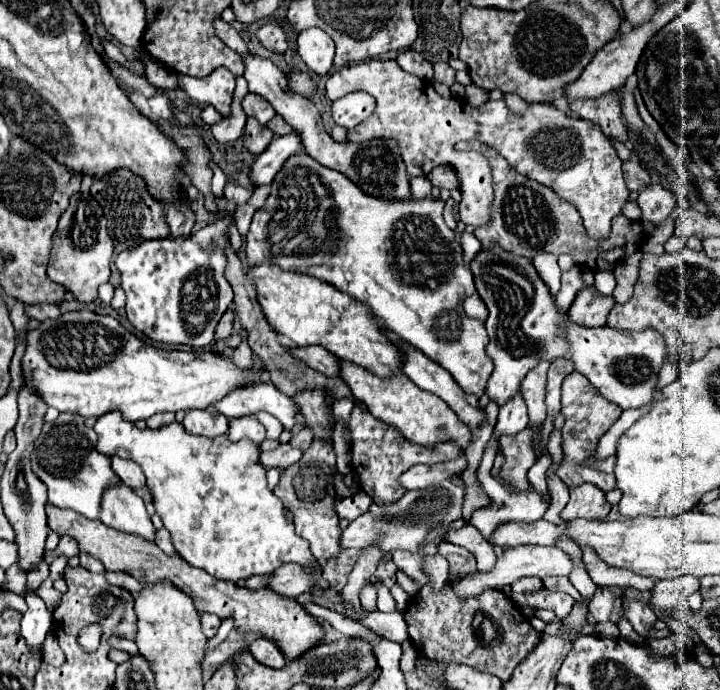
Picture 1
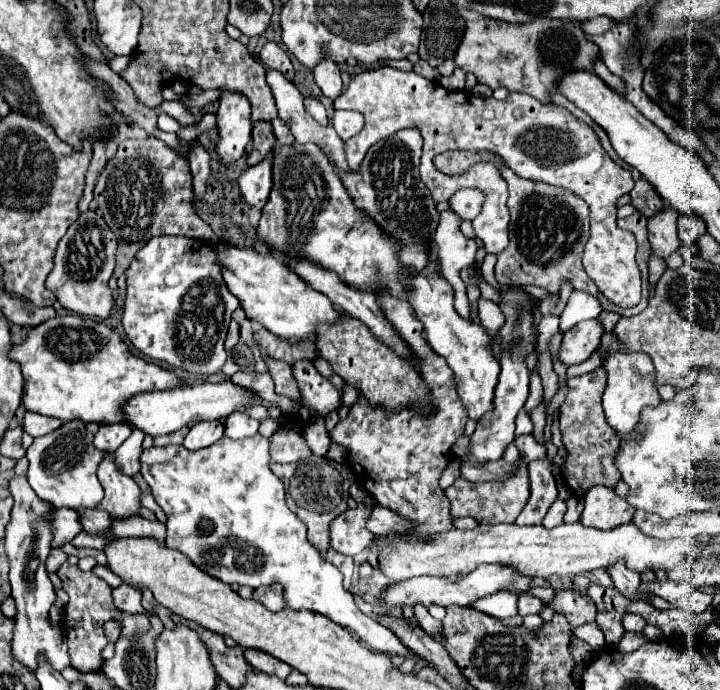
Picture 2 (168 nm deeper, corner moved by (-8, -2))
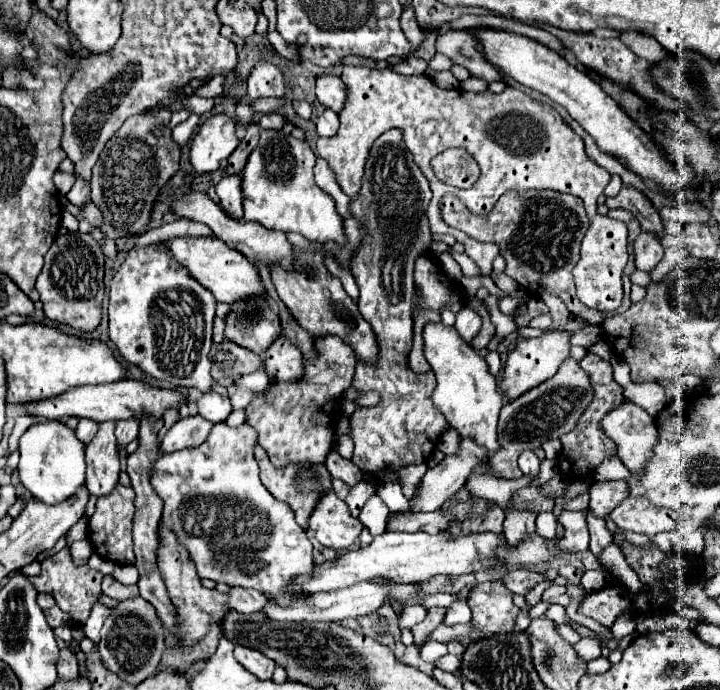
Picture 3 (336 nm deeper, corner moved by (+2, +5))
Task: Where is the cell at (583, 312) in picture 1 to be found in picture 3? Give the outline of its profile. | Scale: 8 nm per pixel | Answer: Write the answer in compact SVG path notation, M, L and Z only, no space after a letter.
M550 332L542 338L528 338L518 342L518 346L508 354L504 366L504 378L498 382L498 390L506 396L506 400L514 400L528 392L530 388L538 386L542 380L554 376L562 360L570 354L570 334L568 332Z

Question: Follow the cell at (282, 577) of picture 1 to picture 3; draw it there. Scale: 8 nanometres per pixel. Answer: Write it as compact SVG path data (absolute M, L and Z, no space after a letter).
M160 524L158 538L160 538L160 546L156 550L158 552L158 568L160 568L160 574L166 582L168 596L176 608L176 616L178 616L180 626L176 632L172 632L176 642L178 642L178 648L164 652L156 672L172 670L178 674L188 674L192 664L196 664L198 660L208 660L216 652L216 646L218 646L220 638L224 636L222 620L220 620L222 616L226 616L230 610L240 612L240 614L258 612L264 608L264 604L268 600L264 594L254 592L254 590L246 590L246 588L230 588L230 594L220 594L218 590L204 588L198 574L196 574L196 566L194 566L190 554L186 552L186 548L182 548L176 534L170 528L164 528Z

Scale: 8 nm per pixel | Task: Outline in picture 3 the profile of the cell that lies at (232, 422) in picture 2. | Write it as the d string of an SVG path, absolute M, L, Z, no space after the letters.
M204 392L196 398L196 408L198 408L198 416L210 420L210 422L226 422L226 418L230 416L232 408L230 408L230 400L228 396L220 396L216 392Z

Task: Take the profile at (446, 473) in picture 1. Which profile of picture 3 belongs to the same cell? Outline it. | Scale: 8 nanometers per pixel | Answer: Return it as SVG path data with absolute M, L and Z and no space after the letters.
M568 356L552 378L528 390L520 398L506 402L502 406L500 424L498 424L498 438L502 440L502 450L490 456L490 466L494 474L500 478L520 478L522 472L516 462L518 456L524 450L540 448L544 440L554 440L570 432L576 426L578 418L586 412L592 398L594 398L594 390L590 384L590 376L580 368L580 364L572 356Z

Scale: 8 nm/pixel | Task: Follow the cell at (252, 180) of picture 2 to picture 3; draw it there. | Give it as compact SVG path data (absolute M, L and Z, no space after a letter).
M224 176L216 184L216 194L220 198L218 206L234 220L242 220L242 188L240 176Z

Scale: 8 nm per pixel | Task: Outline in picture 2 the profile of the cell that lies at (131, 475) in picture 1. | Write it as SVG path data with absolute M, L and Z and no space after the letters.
M134 431L130 435L130 439L126 439L118 451L114 453L114 459L116 459L116 467L128 475L128 477L134 477L136 473L140 473L140 451L142 451L142 439L144 439L144 433L142 431Z

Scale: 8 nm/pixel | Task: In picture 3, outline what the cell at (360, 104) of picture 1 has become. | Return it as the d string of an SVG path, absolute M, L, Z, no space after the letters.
M324 110L324 114L316 120L316 134L318 136L334 136L338 130L338 116L330 110Z

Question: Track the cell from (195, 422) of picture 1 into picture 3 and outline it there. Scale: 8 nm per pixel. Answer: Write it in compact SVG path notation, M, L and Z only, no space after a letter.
M200 416L182 418L166 432L166 436L160 444L160 450L164 454L170 454L170 452L178 452L182 448L196 448L206 442L212 426L214 424L210 424L208 420L204 420Z

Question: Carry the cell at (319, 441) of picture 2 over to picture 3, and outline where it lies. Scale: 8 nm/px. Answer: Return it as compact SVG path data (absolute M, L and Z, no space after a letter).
M328 456L326 458L326 468L332 478L340 478L348 488L354 488L358 480L362 478L362 472L354 468L350 460L344 460L342 456Z

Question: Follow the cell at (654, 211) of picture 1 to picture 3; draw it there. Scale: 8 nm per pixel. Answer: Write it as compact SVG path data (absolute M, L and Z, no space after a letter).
M642 232L634 242L634 258L636 268L644 272L652 272L656 264L662 260L664 248L656 236L650 236L650 232Z

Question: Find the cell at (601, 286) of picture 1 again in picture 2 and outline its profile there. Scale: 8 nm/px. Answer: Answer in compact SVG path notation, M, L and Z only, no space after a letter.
M574 291L560 315L560 329L568 331L576 323L598 317L600 313L602 313L602 303L598 301L598 297L592 297L590 293L584 291Z

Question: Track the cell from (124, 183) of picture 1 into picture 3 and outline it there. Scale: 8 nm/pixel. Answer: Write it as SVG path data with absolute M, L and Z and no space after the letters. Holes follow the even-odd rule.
M160 106L154 114L130 116L130 120L126 120L106 142L102 156L94 166L90 196L104 216L102 232L112 240L132 236L146 228L158 190L178 172L180 146L172 140L172 132L168 130L170 116L172 110L166 106ZM160 126L162 130L156 134Z

